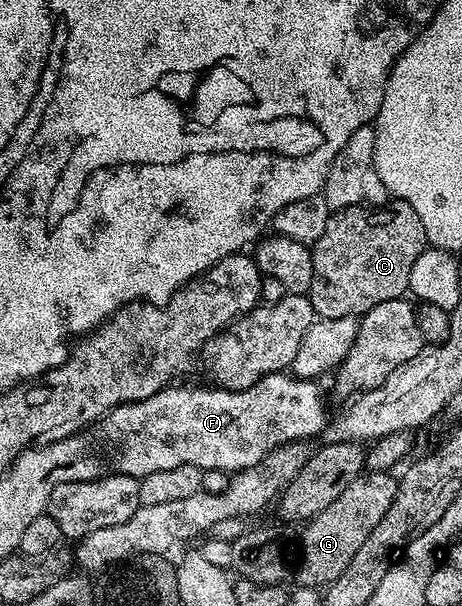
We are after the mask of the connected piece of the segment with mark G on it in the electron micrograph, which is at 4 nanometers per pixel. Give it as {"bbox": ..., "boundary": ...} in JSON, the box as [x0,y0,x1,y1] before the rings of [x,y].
{"bbox":[297,472,398,590],"boundary":[[[364,472],[356,477],[339,499],[324,511],[319,511],[310,521],[304,522],[301,533],[301,562],[297,565],[298,586],[307,589],[324,590],[333,585],[347,571],[351,559],[355,559],[359,547],[367,540],[367,535],[379,527],[379,521],[391,507],[397,494],[398,478],[392,472]]]}

